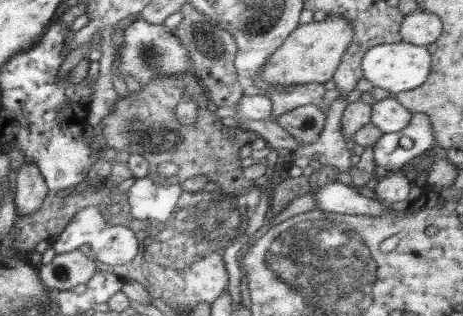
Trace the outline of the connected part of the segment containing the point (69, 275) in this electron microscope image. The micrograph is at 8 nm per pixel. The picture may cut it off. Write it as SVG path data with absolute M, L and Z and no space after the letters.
M73 249L73 251L67 251L67 253L55 254L50 263L37 265L37 270L43 285L49 290L71 290L76 285L89 283L91 277L95 275L96 264L79 249Z

